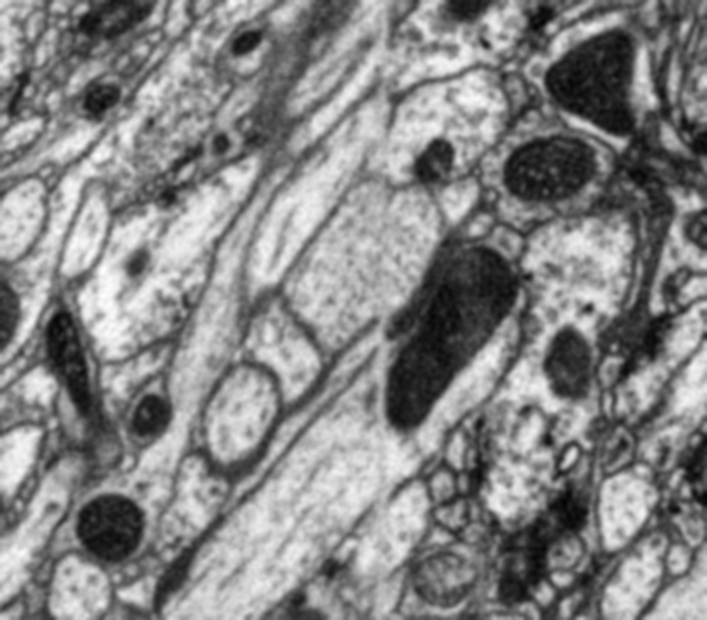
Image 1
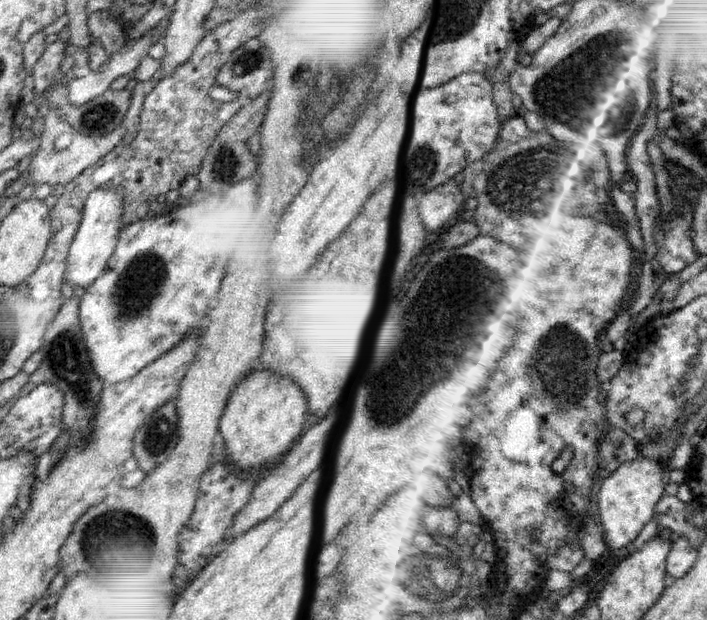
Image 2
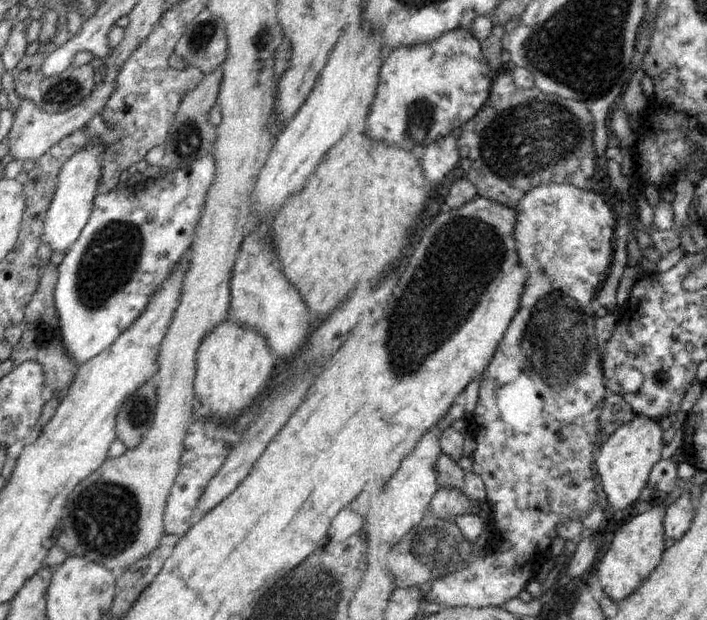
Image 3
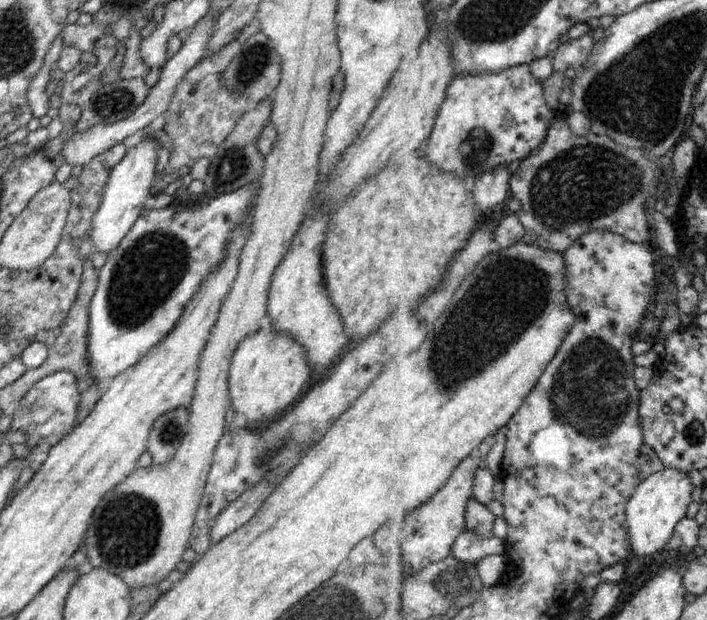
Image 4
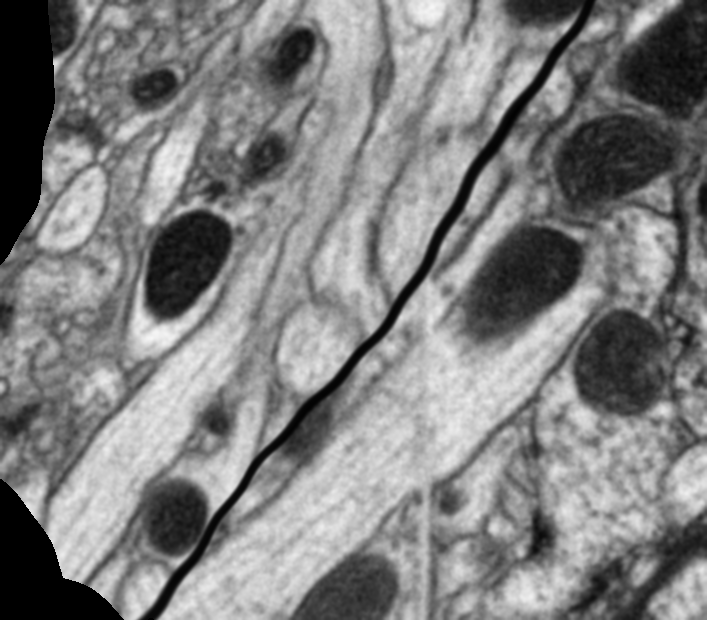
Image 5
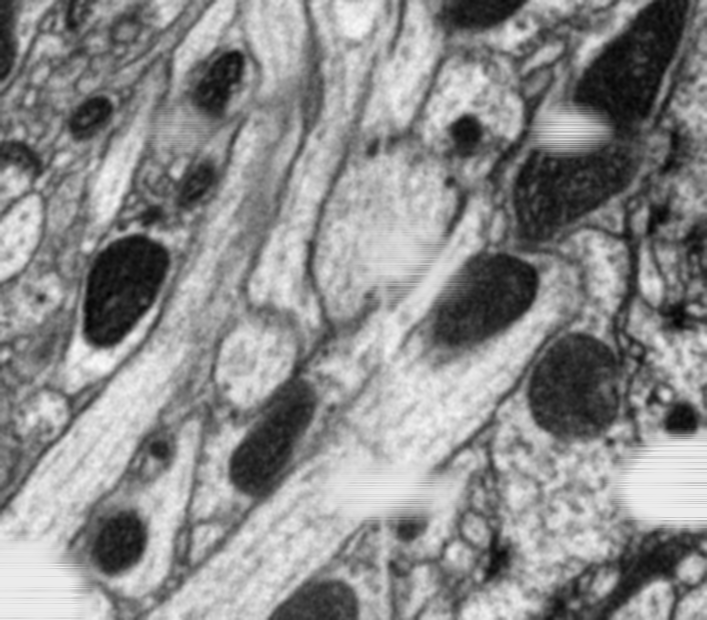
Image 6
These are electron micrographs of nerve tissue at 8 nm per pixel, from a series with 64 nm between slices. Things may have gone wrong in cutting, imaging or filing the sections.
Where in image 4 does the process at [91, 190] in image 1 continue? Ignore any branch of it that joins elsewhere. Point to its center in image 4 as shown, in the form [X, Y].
[128, 186]

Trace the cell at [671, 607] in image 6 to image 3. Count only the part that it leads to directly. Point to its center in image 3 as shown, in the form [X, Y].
[638, 550]

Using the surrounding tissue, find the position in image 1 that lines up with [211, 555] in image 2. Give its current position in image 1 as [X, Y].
[198, 537]

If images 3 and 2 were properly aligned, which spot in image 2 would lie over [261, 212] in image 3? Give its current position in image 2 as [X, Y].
[296, 248]

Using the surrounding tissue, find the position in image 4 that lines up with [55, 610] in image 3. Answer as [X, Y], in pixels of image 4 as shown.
[69, 618]

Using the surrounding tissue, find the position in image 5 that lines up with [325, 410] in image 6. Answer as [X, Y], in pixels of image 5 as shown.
[366, 380]

